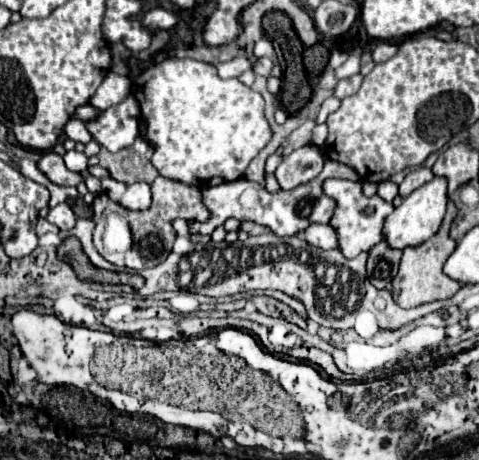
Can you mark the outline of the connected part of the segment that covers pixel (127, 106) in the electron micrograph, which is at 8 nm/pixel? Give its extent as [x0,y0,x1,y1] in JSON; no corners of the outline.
[72,96,140,152]

